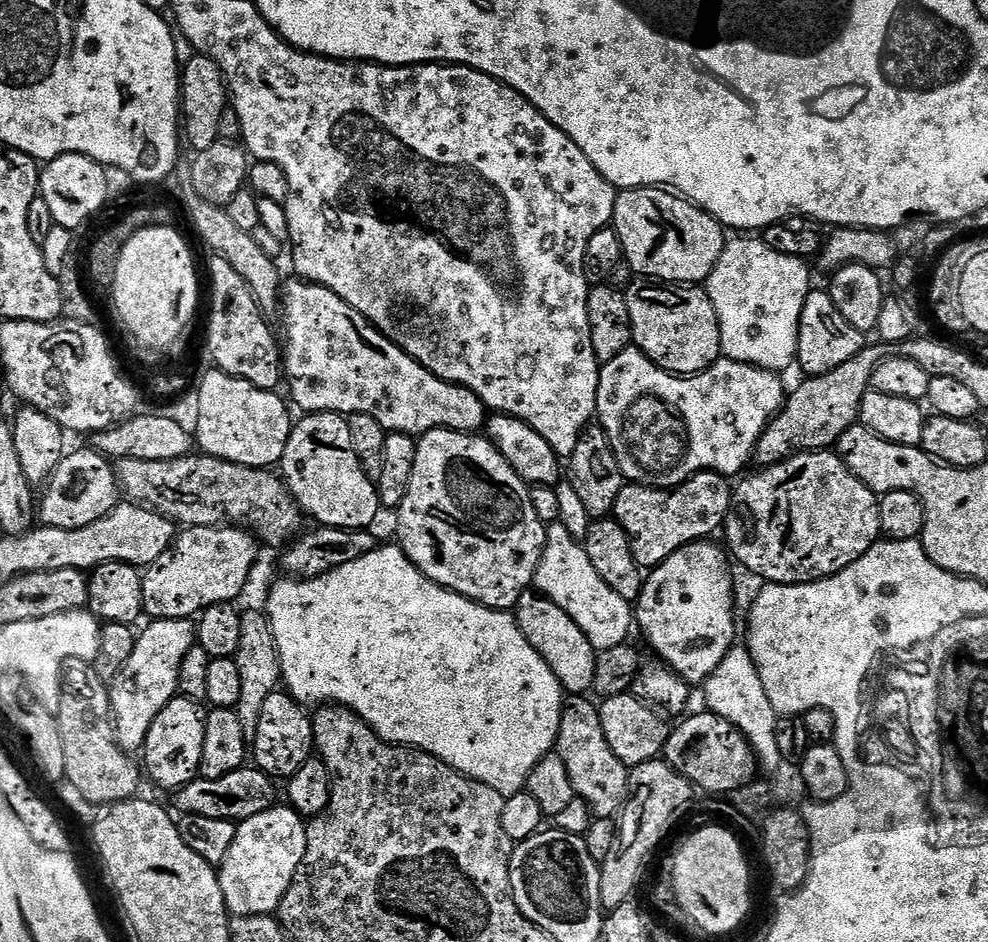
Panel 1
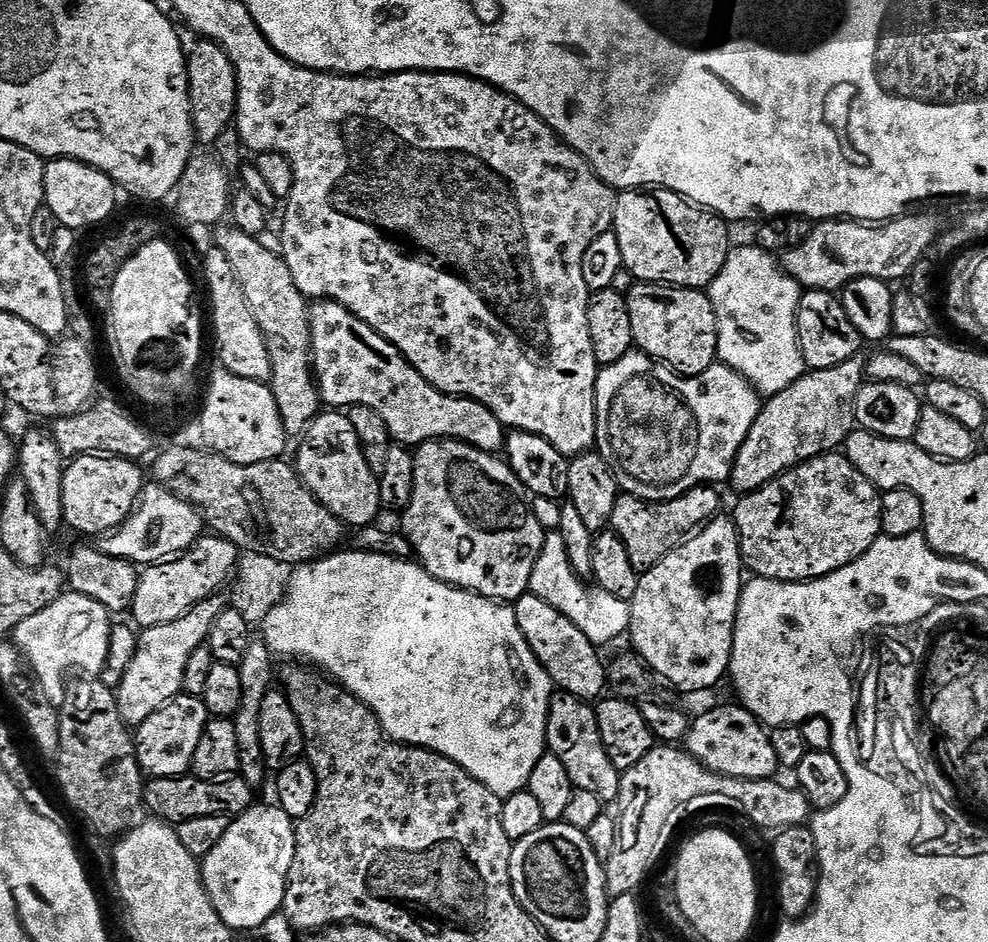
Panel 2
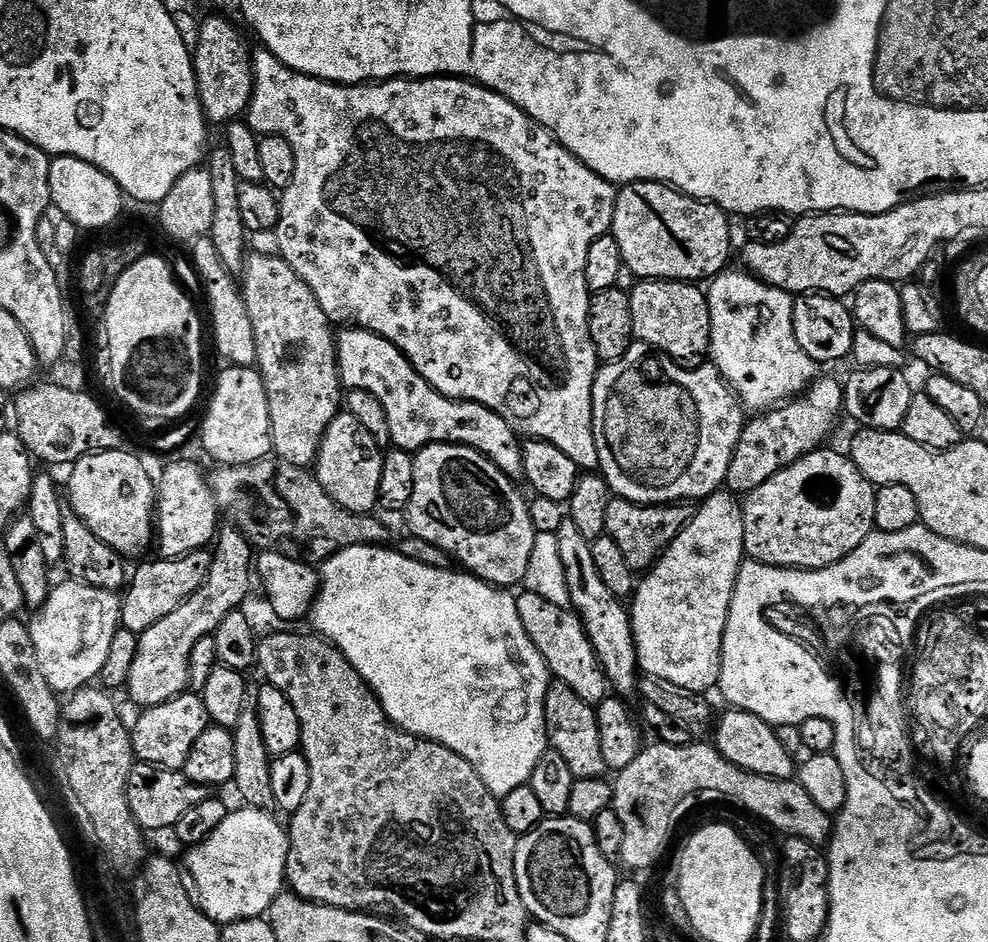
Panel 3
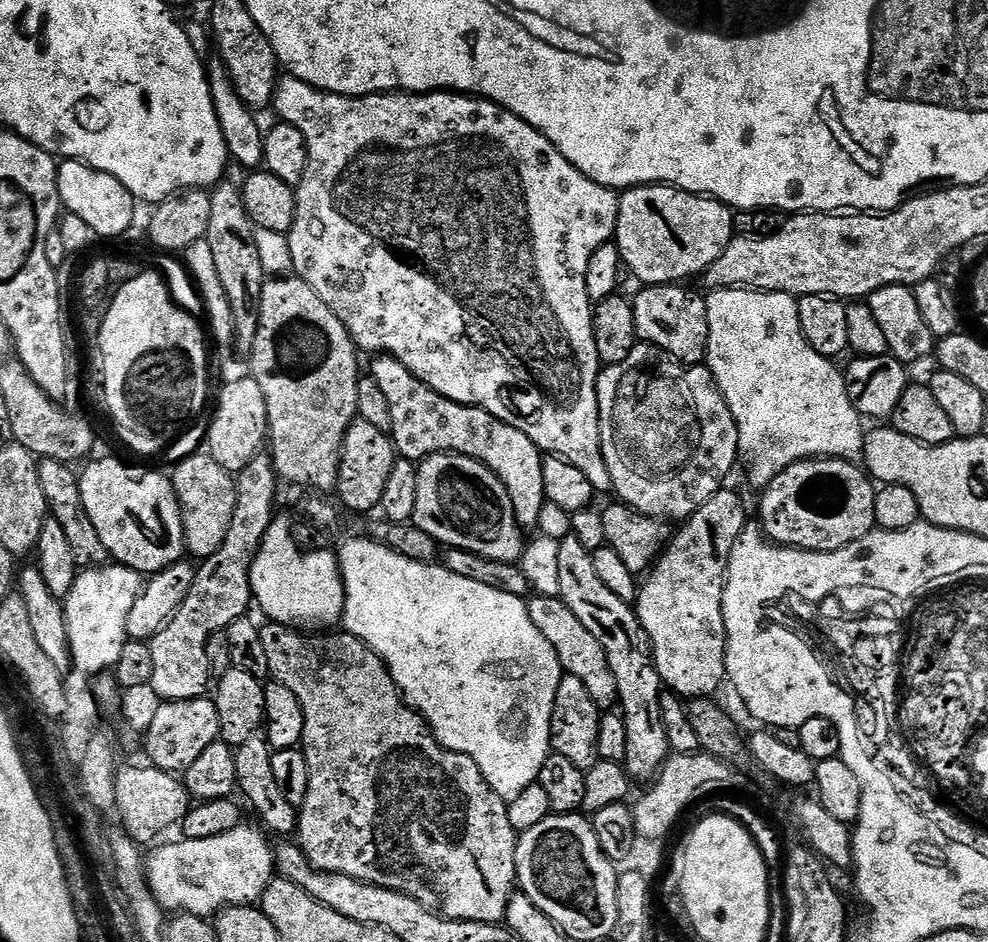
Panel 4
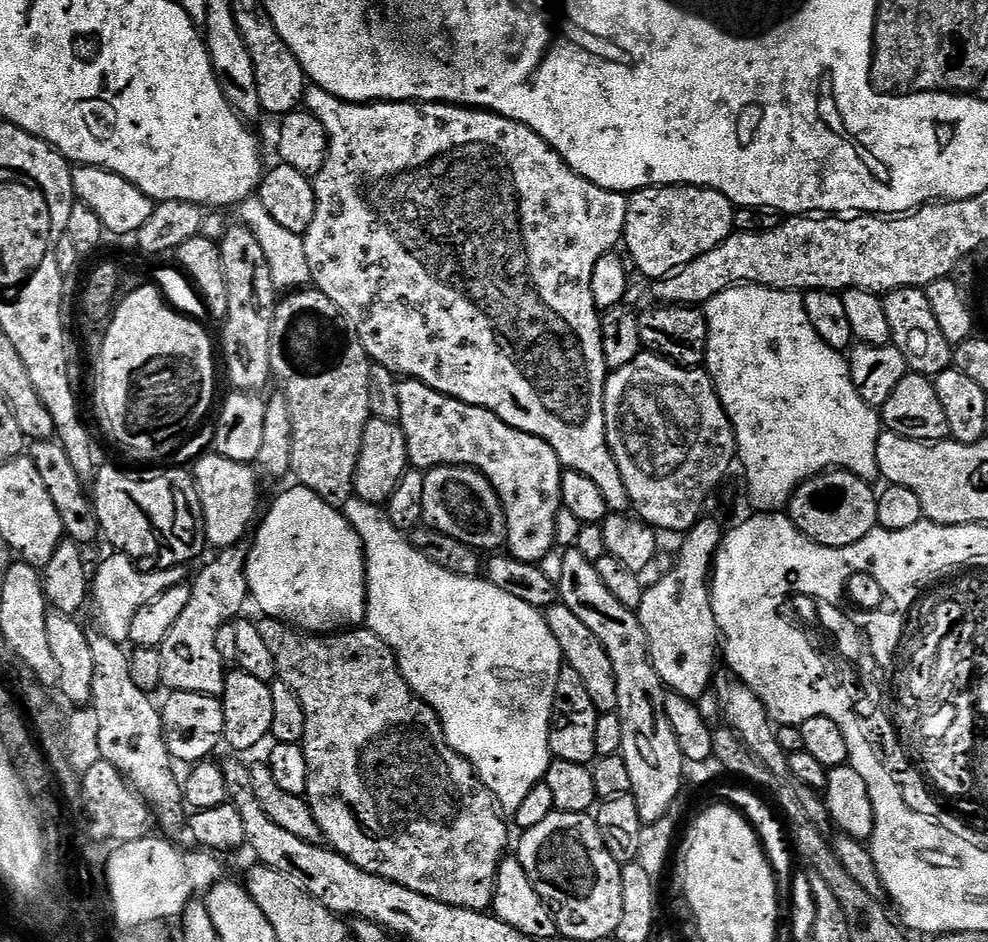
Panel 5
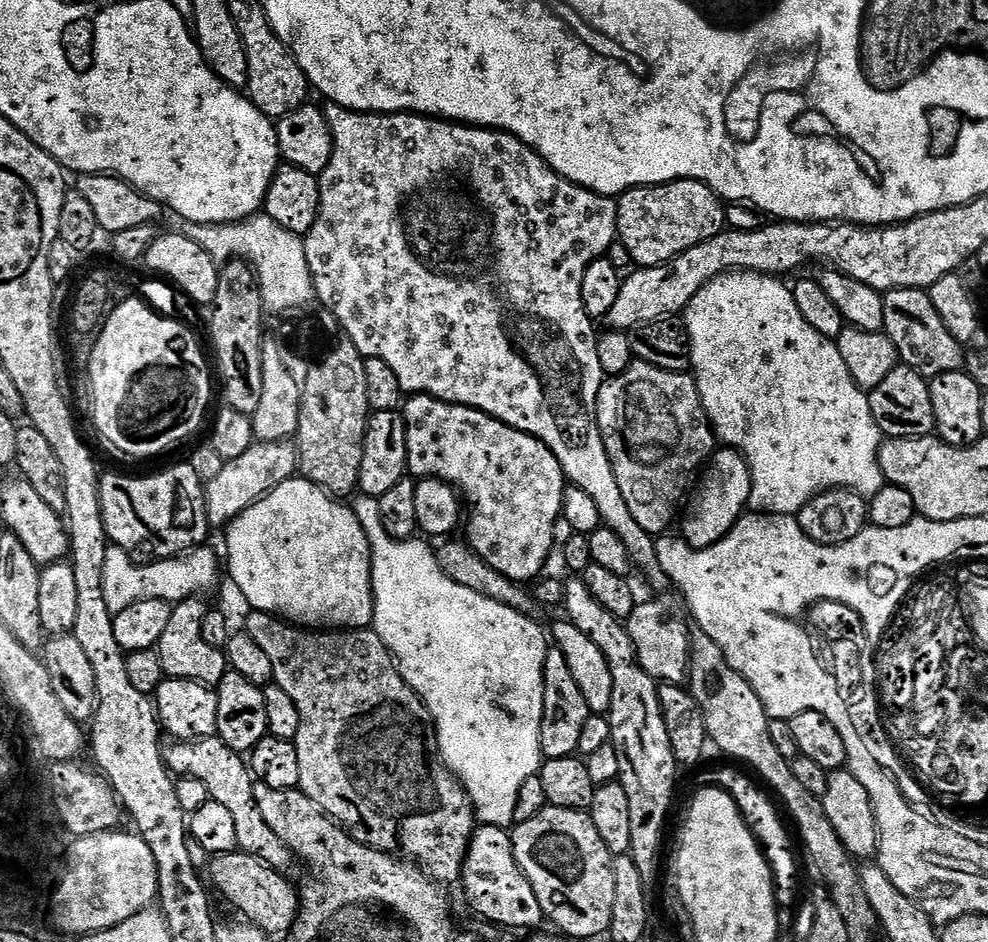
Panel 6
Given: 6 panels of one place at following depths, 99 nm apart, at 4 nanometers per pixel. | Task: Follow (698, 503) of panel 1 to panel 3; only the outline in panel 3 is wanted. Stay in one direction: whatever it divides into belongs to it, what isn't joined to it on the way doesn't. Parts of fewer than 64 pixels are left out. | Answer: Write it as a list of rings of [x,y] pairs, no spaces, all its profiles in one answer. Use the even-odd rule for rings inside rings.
[[[613,498],[606,506],[606,534],[622,549],[626,562],[637,574],[644,574],[663,555],[687,524],[692,520],[694,508],[691,503],[635,504],[629,500]]]

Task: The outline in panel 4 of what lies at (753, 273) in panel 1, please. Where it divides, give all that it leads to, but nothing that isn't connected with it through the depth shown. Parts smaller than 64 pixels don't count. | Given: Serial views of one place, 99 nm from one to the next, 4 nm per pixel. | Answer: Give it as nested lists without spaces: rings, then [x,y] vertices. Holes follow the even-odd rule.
[[[721,288],[713,291],[707,297],[708,321],[710,322],[710,338],[708,339],[708,355],[706,365],[712,371],[716,380],[717,388],[725,398],[726,405],[730,408],[737,423],[738,434],[740,435],[739,455],[743,463],[749,464],[748,480],[757,490],[767,488],[768,484],[774,482],[774,478],[792,464],[799,460],[815,460],[817,458],[839,458],[841,460],[855,461],[863,453],[864,437],[866,428],[863,428],[862,417],[854,410],[854,406],[848,397],[848,381],[845,373],[835,368],[833,361],[827,356],[818,354],[810,342],[802,334],[802,322],[798,318],[797,297],[785,292],[757,292],[755,288]]]

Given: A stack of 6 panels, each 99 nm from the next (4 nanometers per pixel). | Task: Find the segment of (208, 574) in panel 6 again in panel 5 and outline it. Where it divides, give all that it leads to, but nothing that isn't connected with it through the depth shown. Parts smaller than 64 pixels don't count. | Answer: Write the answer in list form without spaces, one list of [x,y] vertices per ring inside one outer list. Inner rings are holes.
[[[111,554],[96,568],[96,576],[90,580],[90,600],[96,603],[100,616],[104,619],[104,628],[107,639],[117,642],[127,641],[128,626],[134,614],[146,602],[158,598],[166,590],[170,590],[176,584],[185,583],[185,569],[177,566],[174,568],[162,568],[151,570],[152,572],[139,572],[137,565],[129,557],[123,554]]]

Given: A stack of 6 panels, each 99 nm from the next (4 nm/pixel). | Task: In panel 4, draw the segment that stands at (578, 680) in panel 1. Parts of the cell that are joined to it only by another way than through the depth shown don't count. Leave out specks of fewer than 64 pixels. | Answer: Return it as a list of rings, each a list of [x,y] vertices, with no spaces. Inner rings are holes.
[[[536,594],[527,601],[527,606],[534,626],[544,632],[550,646],[554,646],[565,673],[578,678],[582,682],[582,686],[586,686],[590,690],[594,702],[601,710],[611,709],[618,700],[616,679],[610,670],[606,650],[602,650],[602,642],[598,642],[598,638],[594,638],[594,634],[590,634],[590,630],[586,630],[586,626],[582,626],[582,622],[578,622],[578,618],[574,618],[574,614],[567,608],[564,601],[557,597]]]

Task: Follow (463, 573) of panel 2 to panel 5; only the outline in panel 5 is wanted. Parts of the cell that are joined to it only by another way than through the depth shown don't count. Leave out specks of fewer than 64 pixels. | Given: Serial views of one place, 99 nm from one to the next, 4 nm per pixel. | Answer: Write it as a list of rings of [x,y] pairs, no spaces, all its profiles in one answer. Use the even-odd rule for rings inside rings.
[[[437,466],[435,468],[429,468],[427,471],[423,473],[424,476],[424,485],[421,488],[418,488],[418,512],[422,517],[424,516],[423,523],[427,525],[427,527],[431,528],[434,532],[441,532],[442,534],[446,534],[450,538],[454,538],[458,542],[462,542],[466,546],[470,546],[471,548],[477,550],[485,550],[484,548],[492,548],[488,550],[496,550],[502,544],[502,520],[498,515],[498,501],[496,499],[496,493],[492,491],[490,485],[488,485],[488,481],[484,479],[483,476],[480,475],[479,472],[475,472],[473,468],[466,468],[463,466]]]

